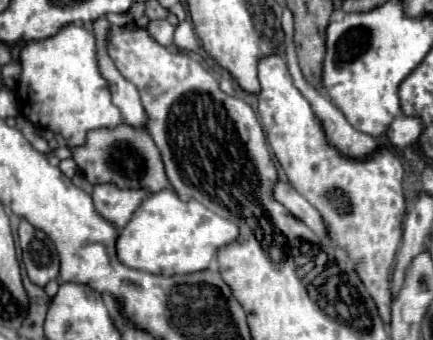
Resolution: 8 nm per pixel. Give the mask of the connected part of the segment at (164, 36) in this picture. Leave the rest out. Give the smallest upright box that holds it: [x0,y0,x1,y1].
[146,18,174,46]

